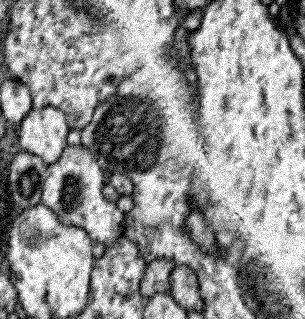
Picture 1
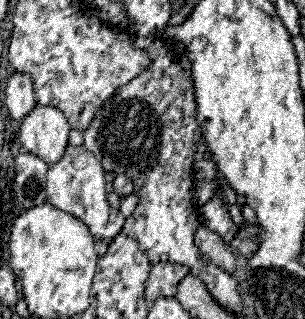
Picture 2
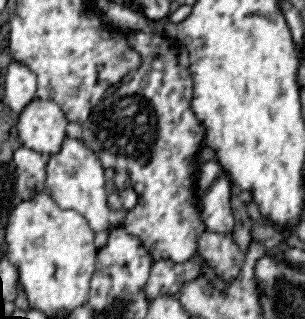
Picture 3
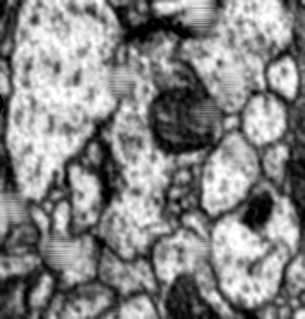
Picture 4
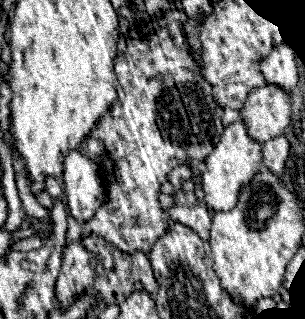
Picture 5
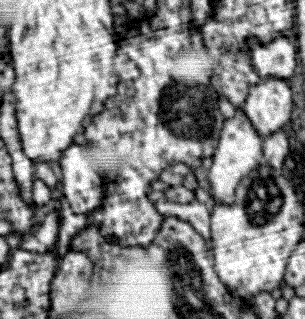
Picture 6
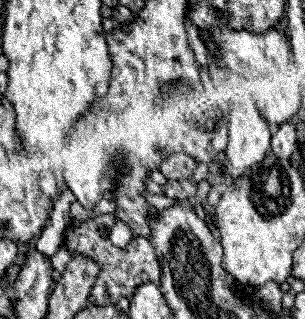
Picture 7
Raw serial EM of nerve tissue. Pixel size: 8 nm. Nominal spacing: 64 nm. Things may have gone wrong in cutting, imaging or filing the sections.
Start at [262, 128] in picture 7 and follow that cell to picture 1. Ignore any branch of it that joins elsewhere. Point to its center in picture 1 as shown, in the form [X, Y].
[72, 186]

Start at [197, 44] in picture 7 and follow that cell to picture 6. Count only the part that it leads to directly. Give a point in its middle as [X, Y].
[201, 5]

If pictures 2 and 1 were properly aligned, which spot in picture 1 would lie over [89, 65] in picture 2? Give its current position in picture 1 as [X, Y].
[86, 59]

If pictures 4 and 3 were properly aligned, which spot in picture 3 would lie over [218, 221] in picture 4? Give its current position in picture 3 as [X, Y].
[86, 221]

